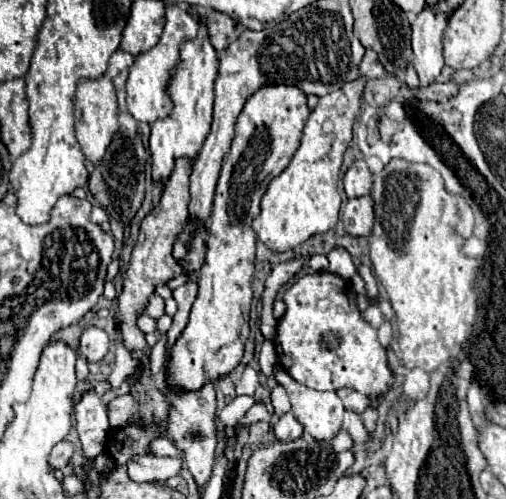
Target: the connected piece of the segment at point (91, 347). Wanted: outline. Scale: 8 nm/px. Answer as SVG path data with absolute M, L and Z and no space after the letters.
M87 326L81 334L79 344L81 344L79 346L81 356L85 356L89 362L99 362L109 350L109 336L105 334L105 330L97 326Z

